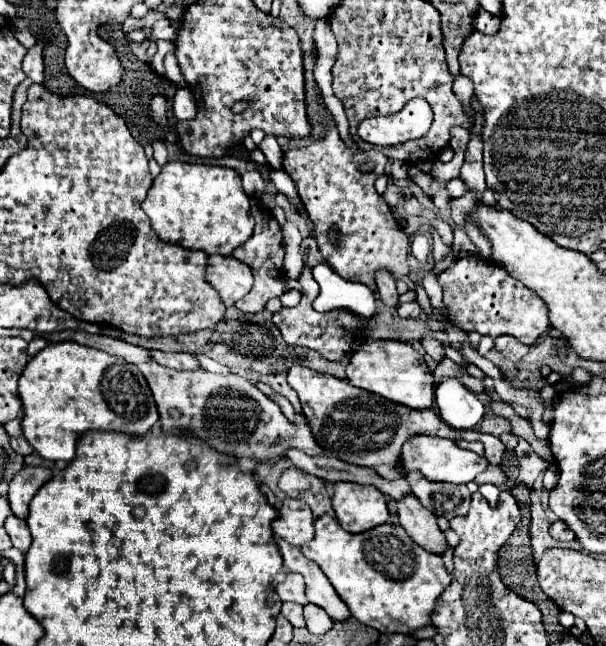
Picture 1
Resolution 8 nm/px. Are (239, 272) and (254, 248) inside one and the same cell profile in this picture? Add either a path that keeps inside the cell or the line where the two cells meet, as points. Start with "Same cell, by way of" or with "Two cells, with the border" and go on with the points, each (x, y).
Two cells, with the border (232, 255), (233, 257), (235, 257), (235, 259), (243, 261), (243, 263), (246, 263), (252, 269), (254, 283)

